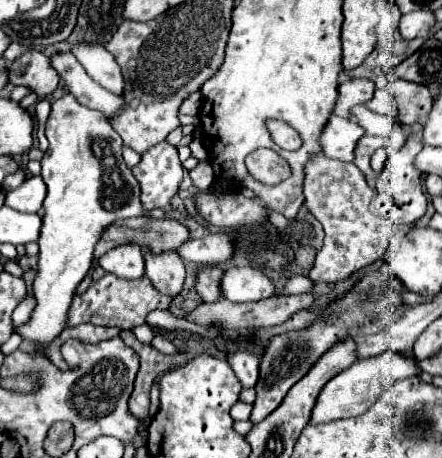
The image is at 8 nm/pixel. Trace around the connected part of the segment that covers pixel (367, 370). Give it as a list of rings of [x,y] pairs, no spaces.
[[[384,351],[376,357],[356,361],[346,371],[332,377],[326,383],[326,387],[320,391],[318,401],[316,401],[316,405],[312,409],[312,415],[310,415],[310,425],[322,425],[322,423],[330,423],[330,421],[336,421],[336,419],[358,417],[376,401],[376,397],[380,395],[380,391],[386,385],[390,385],[398,379],[404,379],[404,377],[418,375],[418,373],[420,373],[420,367],[416,365],[416,361],[406,359],[404,355],[400,355],[396,351]]]

